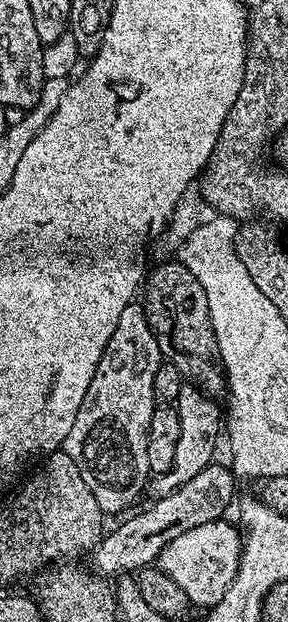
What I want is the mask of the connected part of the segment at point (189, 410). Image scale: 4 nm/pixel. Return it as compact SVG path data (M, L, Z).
M183 385L176 403L182 425L180 444L176 444L176 460L172 460L172 468L168 472L157 475L149 483L149 493L154 493L155 499L166 497L173 490L187 484L188 480L199 475L204 468L208 468L215 461L214 453L218 450L218 434L222 432L222 415L220 416L218 405L215 399L209 398L198 387Z

